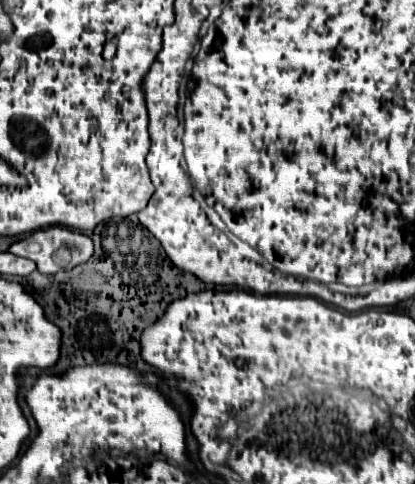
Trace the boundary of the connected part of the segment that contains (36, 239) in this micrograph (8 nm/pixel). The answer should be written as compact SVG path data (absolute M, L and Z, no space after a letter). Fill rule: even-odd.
M55 225L55 227L39 229L35 233L27 235L25 239L15 241L9 247L9 253L17 255L17 257L31 259L31 261L35 261L39 273L53 275L53 273L57 273L61 269L73 269L75 265L85 263L93 255L93 241L87 235L83 235L83 233L77 233L77 231L71 231L71 229L65 229L65 227L57 227Z

